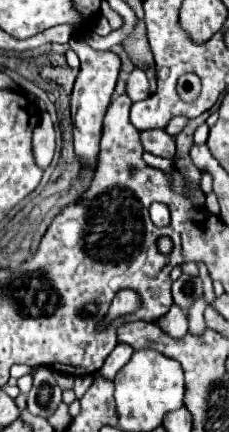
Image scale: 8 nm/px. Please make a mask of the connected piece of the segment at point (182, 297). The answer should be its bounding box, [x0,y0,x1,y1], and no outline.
[172,274,204,310]

